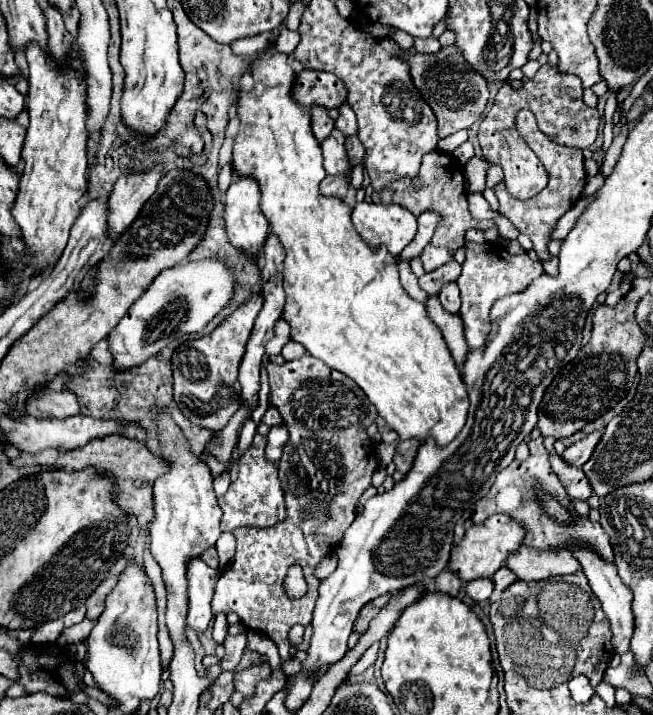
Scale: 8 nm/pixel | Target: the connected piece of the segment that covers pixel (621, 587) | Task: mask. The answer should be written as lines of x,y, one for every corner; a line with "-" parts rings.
574,547
572,549
574,557
578,559
578,563
582,565
582,571
584,575
588,577
588,583
594,591
594,595
600,599
602,603
602,611
606,613
608,621
610,621
610,631
612,631
612,645
614,645
614,651
618,655
630,651
630,637
634,635
634,617
632,617
632,593
630,589
622,583
622,579
618,577
616,569
612,563
606,563
604,559
600,559
592,549
588,547

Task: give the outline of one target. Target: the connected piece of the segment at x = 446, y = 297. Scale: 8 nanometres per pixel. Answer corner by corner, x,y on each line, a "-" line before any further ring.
448,283
442,287
440,295
438,295
442,307
448,311
448,313
458,313
460,309
460,291
458,291
458,285
456,283

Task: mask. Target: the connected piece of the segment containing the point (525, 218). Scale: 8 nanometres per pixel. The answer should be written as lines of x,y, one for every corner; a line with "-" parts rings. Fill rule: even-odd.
522,109
518,111
516,115
516,127
518,127
518,133
520,137
526,141
526,145
538,155
540,163
544,165
546,173
548,173
548,185
538,193
534,195
532,199
526,199
526,201
520,201
520,199
514,199
506,193
506,185
504,183
498,183
494,187
494,193
498,197
498,211
508,217
514,227
528,235
534,243
534,251
536,255
540,257
540,261
548,261
550,259
550,253
546,249
546,243
550,241
550,231
552,227
558,223
558,219
580,199
580,191
584,189
584,183
586,183
586,173
584,173
584,157
582,157
582,151
580,149
572,149
572,147
566,147
566,145
558,145
554,141
550,141
544,133
538,131
538,125
536,118
528,109

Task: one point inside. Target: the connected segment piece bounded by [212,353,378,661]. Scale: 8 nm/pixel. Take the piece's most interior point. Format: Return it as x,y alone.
327,414

